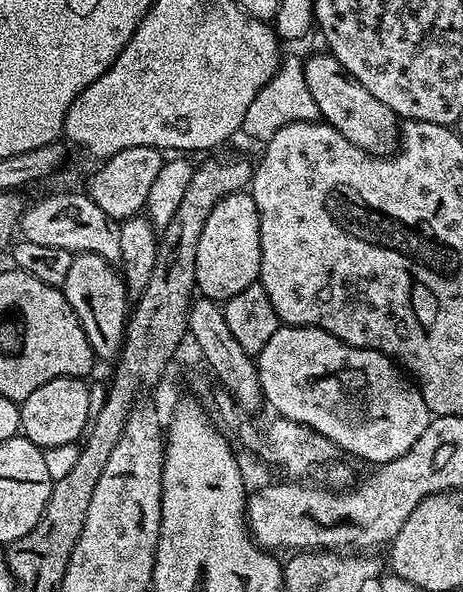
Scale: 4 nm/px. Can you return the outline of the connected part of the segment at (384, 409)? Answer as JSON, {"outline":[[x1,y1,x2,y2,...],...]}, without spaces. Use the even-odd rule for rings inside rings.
{"outline":[[281,324,274,335,270,335,270,343,262,347,255,362,264,400,276,408,273,410,279,416,294,423,302,423,318,431,318,435,326,435,330,443,342,447,345,453,353,458,373,461,373,466,379,467,406,455,406,451,414,447,418,435,422,435,428,426,430,414,426,399,422,399,420,394,420,386,405,376,393,358,377,349,363,349,342,343,325,329]]}

